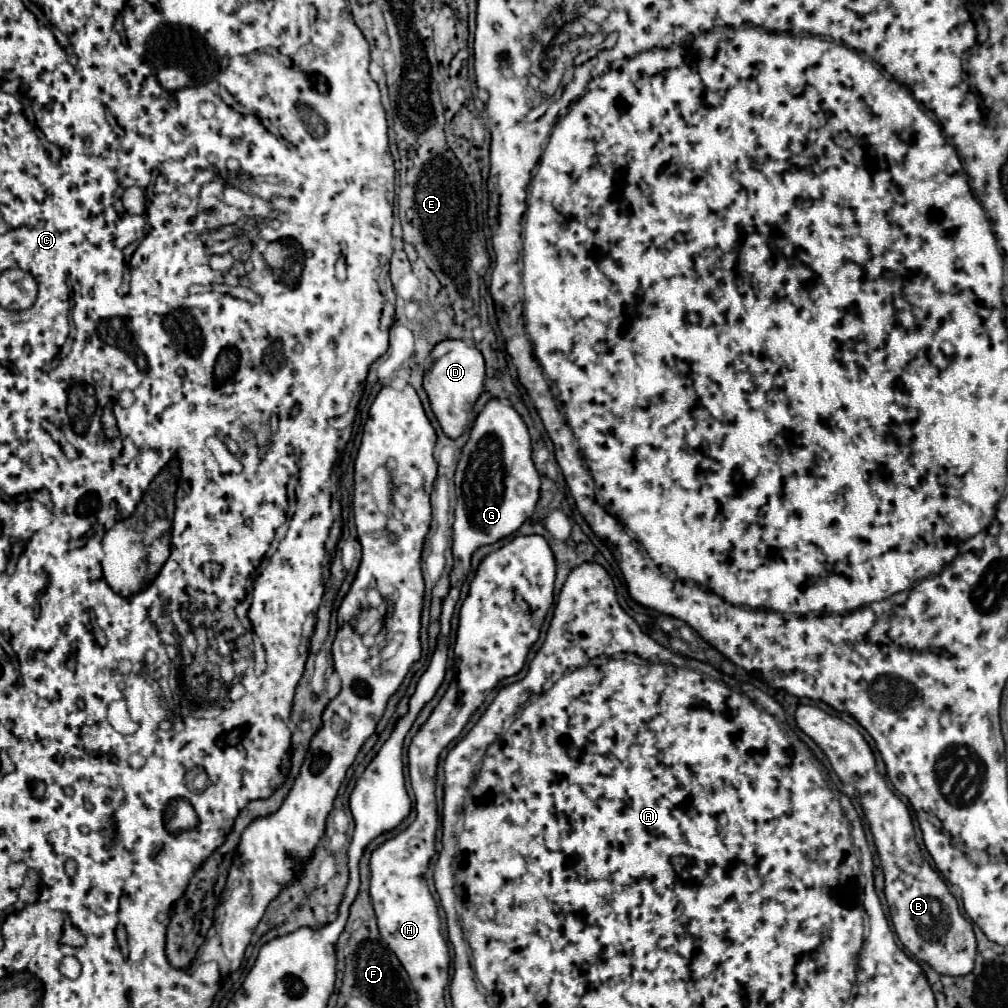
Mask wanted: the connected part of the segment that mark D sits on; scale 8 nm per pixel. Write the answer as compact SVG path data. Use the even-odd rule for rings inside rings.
M443 340L433 348L431 368L425 372L423 388L429 396L433 414L437 416L443 432L449 438L457 438L463 434L469 420L469 412L479 394L483 392L483 380L485 380L485 360L473 342Z

